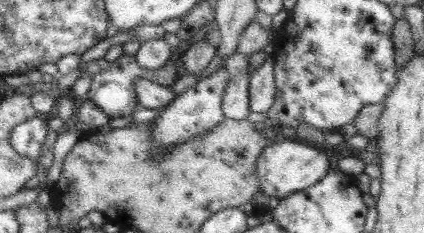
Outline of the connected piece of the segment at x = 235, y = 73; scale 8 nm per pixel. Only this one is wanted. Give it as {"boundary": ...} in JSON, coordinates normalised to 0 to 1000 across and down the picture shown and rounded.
{"boundary":[[[559,223],[528,258],[528,292],[542,309],[542,348],[524,421],[528,506],[578,515],[592,476],[585,378],[597,296],[590,288],[585,245]]]}

